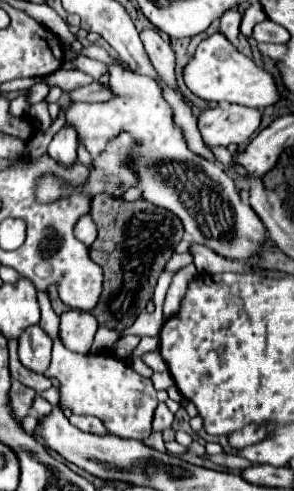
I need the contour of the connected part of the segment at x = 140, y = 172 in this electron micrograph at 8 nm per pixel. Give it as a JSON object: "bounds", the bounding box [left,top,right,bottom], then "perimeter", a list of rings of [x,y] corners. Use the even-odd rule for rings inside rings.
{"bounds":[65,65,265,261],"perimeter":[[[109,65],[109,69],[113,99],[105,103],[71,103],[71,111],[67,111],[65,125],[71,125],[77,131],[79,143],[85,145],[91,157],[97,157],[111,139],[119,133],[129,133],[129,137],[135,139],[129,167],[139,179],[141,197],[145,201],[179,215],[185,233],[193,243],[239,261],[257,255],[265,233],[261,219],[241,201],[233,179],[223,171],[223,167],[195,155],[187,147],[185,135],[173,119],[173,109],[163,99],[161,85],[157,85],[153,77],[127,71],[119,65]]]}

